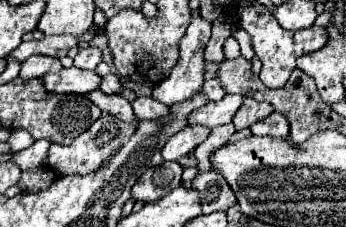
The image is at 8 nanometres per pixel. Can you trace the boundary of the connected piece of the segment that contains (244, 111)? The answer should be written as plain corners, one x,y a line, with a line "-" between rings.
244,97
244,101
242,101
240,109
236,111
232,123
236,125
236,129
244,129
244,127
250,127
252,123
260,121
262,117
268,117
268,113
272,113
272,111
274,111
272,105
260,103
252,97

